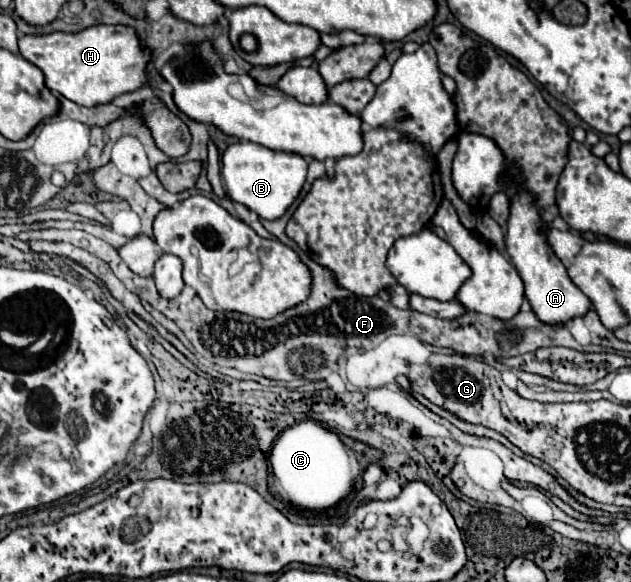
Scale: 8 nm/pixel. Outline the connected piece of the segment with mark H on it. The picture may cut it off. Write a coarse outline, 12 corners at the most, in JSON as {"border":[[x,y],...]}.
{"border":[[128,26],[20,36],[44,84],[80,106],[148,84]]}

